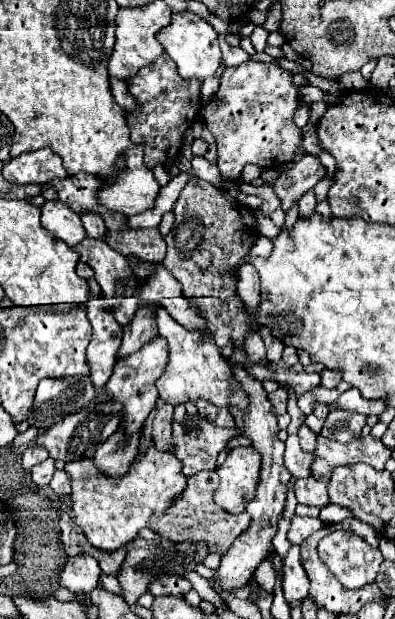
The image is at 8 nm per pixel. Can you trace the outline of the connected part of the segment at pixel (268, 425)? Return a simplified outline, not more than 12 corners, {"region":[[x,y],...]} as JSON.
{"region":[[233,370],[249,408],[229,408],[261,454],[249,528],[223,554],[213,582],[247,586],[271,550],[283,514],[285,444],[263,384]]}

